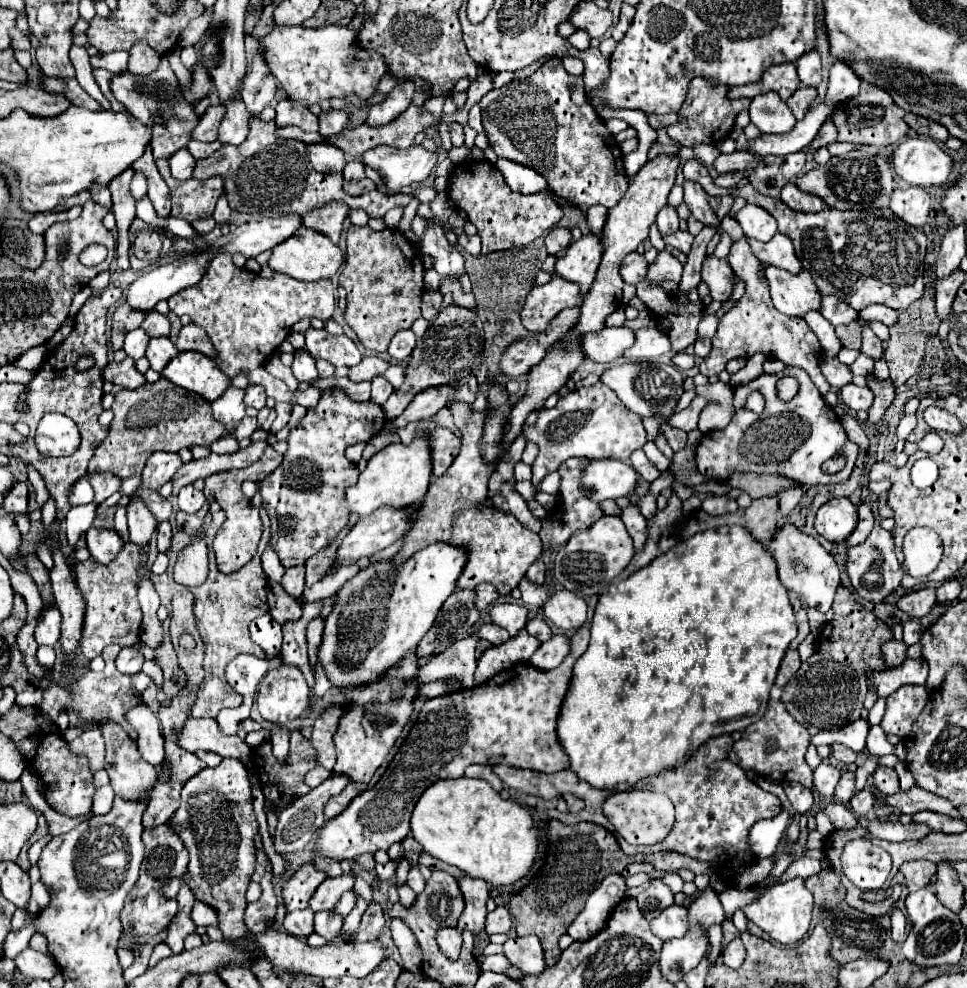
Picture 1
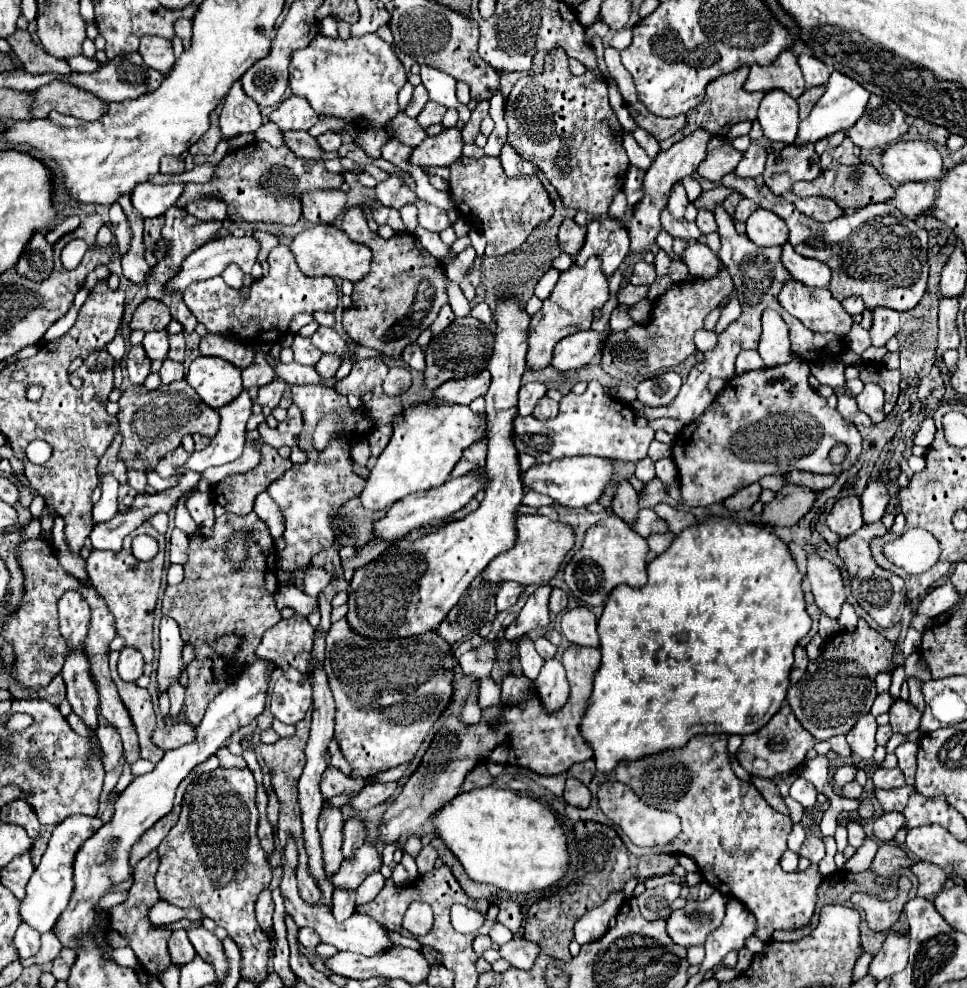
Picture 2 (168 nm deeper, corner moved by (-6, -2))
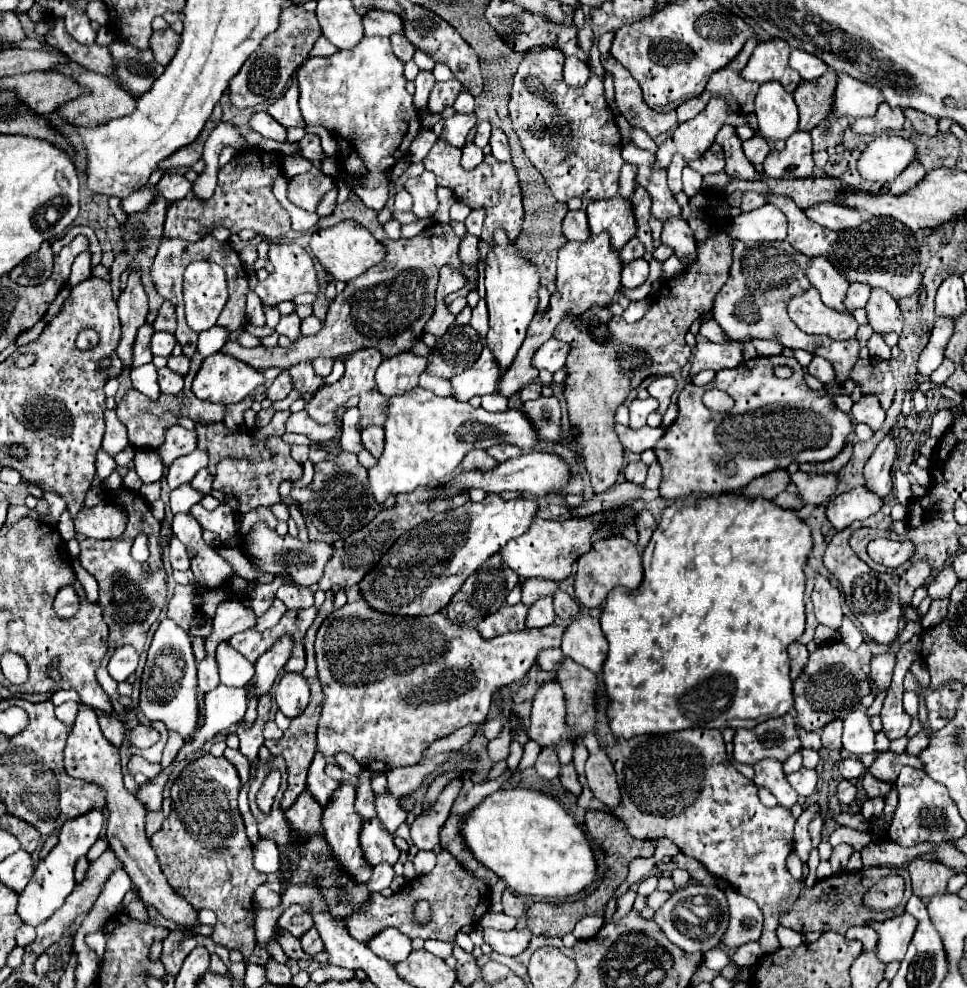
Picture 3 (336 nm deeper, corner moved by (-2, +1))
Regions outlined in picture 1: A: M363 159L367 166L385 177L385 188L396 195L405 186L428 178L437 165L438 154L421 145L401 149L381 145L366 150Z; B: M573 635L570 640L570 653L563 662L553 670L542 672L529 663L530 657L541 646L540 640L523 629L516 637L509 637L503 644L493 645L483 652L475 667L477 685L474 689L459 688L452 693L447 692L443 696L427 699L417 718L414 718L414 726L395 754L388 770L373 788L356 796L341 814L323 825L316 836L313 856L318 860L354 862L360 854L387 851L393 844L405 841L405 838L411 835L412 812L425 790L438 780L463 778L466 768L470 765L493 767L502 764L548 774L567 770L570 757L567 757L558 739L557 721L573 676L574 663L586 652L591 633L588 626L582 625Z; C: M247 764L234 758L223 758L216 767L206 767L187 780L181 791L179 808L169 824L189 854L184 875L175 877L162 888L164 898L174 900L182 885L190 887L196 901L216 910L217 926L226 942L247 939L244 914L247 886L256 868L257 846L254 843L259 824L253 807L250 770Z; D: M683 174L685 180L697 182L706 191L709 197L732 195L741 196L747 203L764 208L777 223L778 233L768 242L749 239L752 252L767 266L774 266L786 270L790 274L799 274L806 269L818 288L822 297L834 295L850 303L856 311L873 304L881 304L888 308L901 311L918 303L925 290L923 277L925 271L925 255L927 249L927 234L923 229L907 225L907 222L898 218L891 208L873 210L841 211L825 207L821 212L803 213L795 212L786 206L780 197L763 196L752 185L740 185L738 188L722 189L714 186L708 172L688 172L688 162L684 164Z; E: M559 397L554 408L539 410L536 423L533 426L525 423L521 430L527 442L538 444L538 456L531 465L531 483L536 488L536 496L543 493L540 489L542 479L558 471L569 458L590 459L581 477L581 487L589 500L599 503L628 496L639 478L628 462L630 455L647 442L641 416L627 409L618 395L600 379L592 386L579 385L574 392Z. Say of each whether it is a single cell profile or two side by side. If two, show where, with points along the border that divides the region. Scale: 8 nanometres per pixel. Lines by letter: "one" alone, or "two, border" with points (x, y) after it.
A: one
B: two, border (528, 663), (515, 663), (507, 669), (499, 671), (487, 681), (477, 685)
C: one
D: two, border (778, 233), (783, 233), (789, 239), (794, 248), (794, 253), (803, 268)
E: two, border (590, 459), (614, 457), (627, 462)

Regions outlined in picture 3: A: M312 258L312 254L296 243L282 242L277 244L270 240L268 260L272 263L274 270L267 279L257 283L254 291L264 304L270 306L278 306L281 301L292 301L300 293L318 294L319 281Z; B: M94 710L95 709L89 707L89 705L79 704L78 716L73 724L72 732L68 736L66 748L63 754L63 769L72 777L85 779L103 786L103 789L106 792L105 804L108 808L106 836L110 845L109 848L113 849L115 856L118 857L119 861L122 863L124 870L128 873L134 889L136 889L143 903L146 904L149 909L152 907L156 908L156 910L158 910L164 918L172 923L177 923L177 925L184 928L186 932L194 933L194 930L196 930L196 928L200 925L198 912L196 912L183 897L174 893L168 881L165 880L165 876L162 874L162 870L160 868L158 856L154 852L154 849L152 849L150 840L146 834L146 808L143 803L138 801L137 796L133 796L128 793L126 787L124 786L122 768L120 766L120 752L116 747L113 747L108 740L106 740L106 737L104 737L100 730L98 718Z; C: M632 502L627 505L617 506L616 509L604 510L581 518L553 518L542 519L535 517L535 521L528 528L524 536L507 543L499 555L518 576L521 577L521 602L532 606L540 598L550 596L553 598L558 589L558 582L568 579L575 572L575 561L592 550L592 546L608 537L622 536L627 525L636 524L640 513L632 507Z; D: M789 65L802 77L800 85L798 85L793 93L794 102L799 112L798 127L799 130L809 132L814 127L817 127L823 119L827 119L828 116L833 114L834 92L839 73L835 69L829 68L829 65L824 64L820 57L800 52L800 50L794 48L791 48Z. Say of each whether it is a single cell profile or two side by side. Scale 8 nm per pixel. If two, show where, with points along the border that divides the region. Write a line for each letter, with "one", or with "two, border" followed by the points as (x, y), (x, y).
A: one
B: one
C: two, border (522, 581), (525, 578), (539, 576), (557, 582)
D: two, border (828, 67), (816, 78), (802, 80)

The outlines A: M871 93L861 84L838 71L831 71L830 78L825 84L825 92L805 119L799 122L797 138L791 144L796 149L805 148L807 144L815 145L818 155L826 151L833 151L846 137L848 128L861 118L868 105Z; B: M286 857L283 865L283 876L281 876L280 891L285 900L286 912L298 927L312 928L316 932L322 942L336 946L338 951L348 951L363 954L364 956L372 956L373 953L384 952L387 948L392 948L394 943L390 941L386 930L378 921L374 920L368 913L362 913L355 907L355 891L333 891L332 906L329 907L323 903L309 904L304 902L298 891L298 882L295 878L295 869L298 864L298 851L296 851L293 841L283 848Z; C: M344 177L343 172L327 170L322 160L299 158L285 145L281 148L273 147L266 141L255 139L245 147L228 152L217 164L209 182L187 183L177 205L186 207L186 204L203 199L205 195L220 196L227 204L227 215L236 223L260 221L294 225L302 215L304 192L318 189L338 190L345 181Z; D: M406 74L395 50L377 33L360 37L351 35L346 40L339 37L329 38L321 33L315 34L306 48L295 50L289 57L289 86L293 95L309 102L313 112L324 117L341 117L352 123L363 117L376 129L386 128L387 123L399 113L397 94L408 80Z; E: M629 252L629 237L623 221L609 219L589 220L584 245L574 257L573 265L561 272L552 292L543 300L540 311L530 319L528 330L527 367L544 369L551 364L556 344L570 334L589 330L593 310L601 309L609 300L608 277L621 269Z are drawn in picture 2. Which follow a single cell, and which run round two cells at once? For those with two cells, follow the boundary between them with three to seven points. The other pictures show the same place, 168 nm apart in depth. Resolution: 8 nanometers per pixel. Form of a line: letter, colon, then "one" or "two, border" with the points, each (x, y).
A: two, border (845, 133), (842, 130), (835, 131), (819, 139), (815, 144)
B: two, border (331, 907), (332, 917), (338, 923), (345, 920), (355, 909)
C: one
D: one
E: two, border (573, 264), (581, 265), (591, 256), (594, 256), (599, 260), (600, 270), (607, 277)

